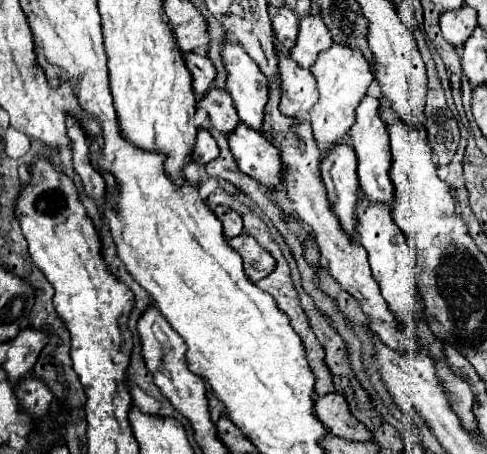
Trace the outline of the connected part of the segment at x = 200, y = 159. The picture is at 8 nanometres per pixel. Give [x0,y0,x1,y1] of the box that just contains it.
[192,129,218,163]

